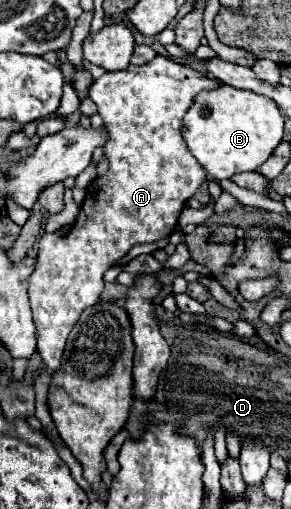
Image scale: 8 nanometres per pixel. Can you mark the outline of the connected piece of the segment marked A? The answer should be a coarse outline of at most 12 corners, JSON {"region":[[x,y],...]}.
{"region":[[166,56],[90,98],[108,174],[68,236],[42,234],[28,294],[58,370],[134,244],[174,232],[206,180],[182,118],[216,80]]}

